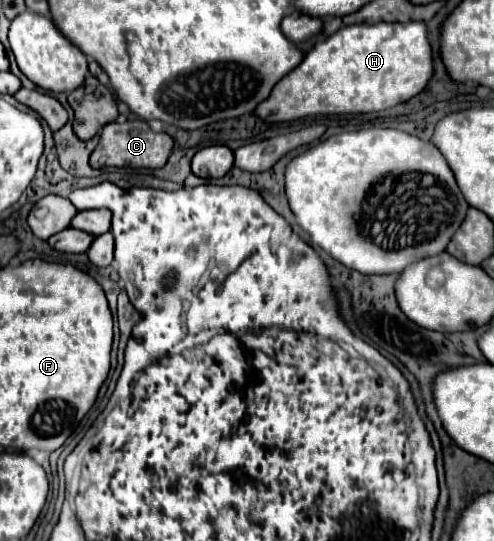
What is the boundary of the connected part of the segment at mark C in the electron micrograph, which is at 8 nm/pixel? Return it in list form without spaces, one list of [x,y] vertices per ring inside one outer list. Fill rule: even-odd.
[[[128,121],[126,123],[108,123],[102,129],[100,143],[90,155],[90,163],[94,169],[102,165],[114,165],[114,167],[144,167],[144,169],[158,169],[164,167],[168,161],[168,155],[172,151],[172,137],[166,133],[154,133],[146,121]]]

